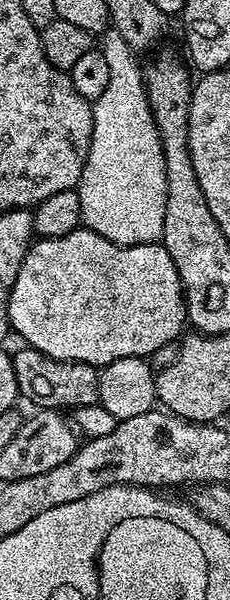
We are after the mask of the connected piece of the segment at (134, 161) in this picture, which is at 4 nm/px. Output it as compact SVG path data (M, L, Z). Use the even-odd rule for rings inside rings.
M106 29L101 39L99 48L103 56L107 56L107 77L111 81L107 83L103 96L92 103L91 148L76 187L81 221L84 229L93 230L120 246L155 242L163 232L167 172L163 162L163 144L147 100L143 66L137 63L138 55L117 30Z

